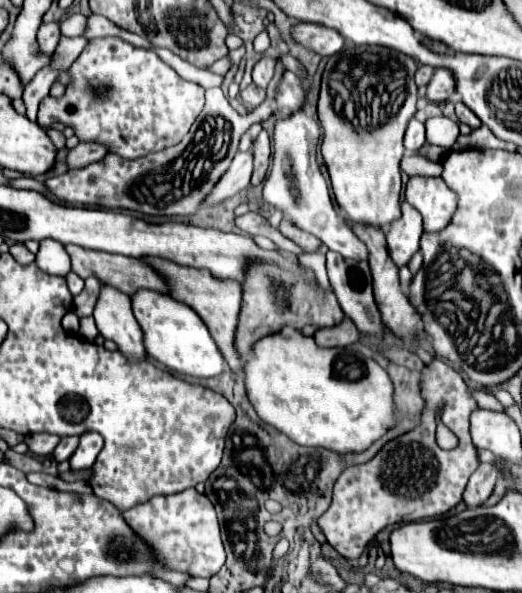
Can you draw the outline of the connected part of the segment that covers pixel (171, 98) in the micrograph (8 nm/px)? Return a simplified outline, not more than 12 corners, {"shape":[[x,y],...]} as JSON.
{"shape":[[90,39],[38,125],[122,159],[176,145],[204,89],[154,51]]}

